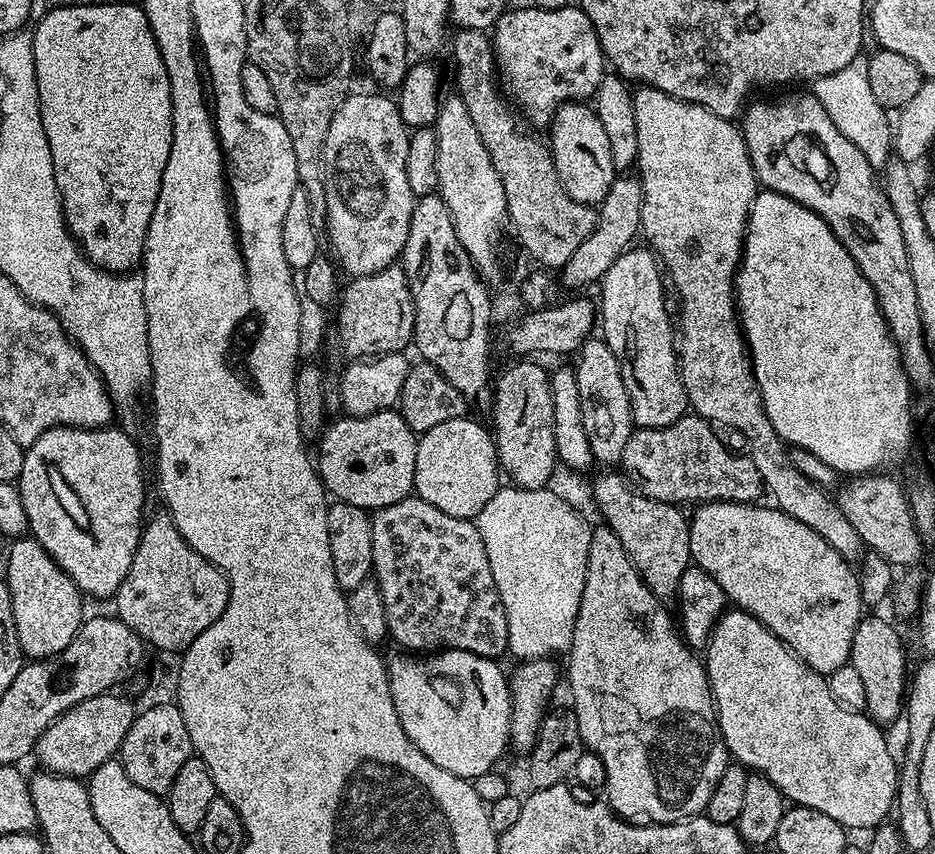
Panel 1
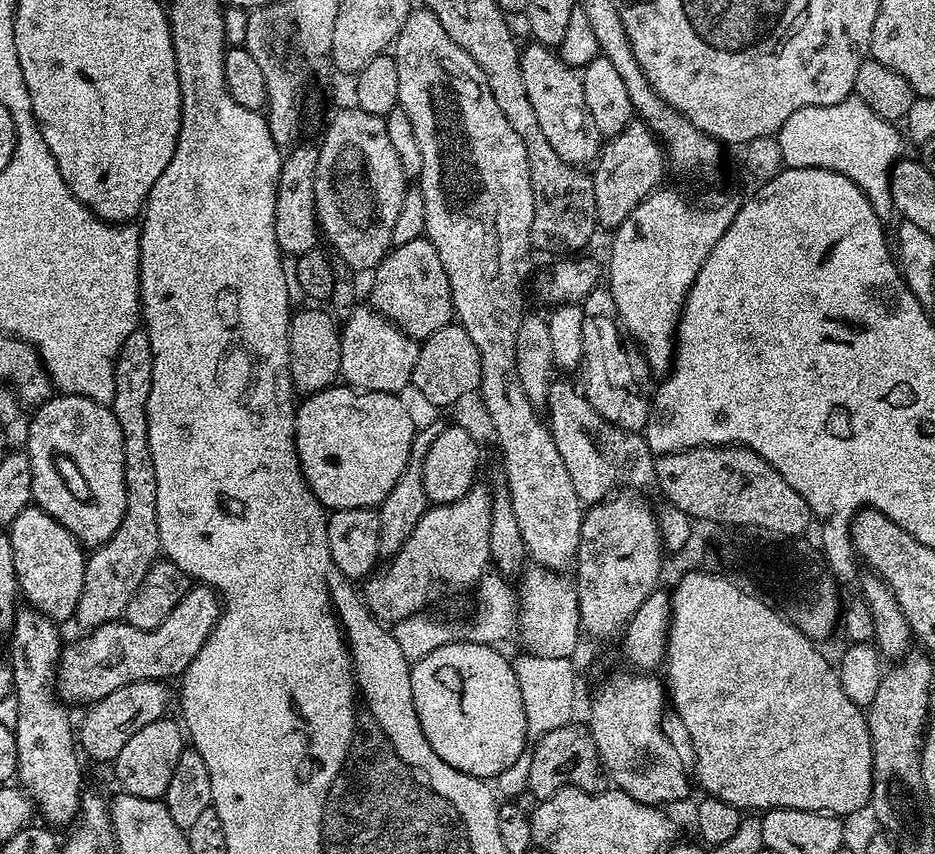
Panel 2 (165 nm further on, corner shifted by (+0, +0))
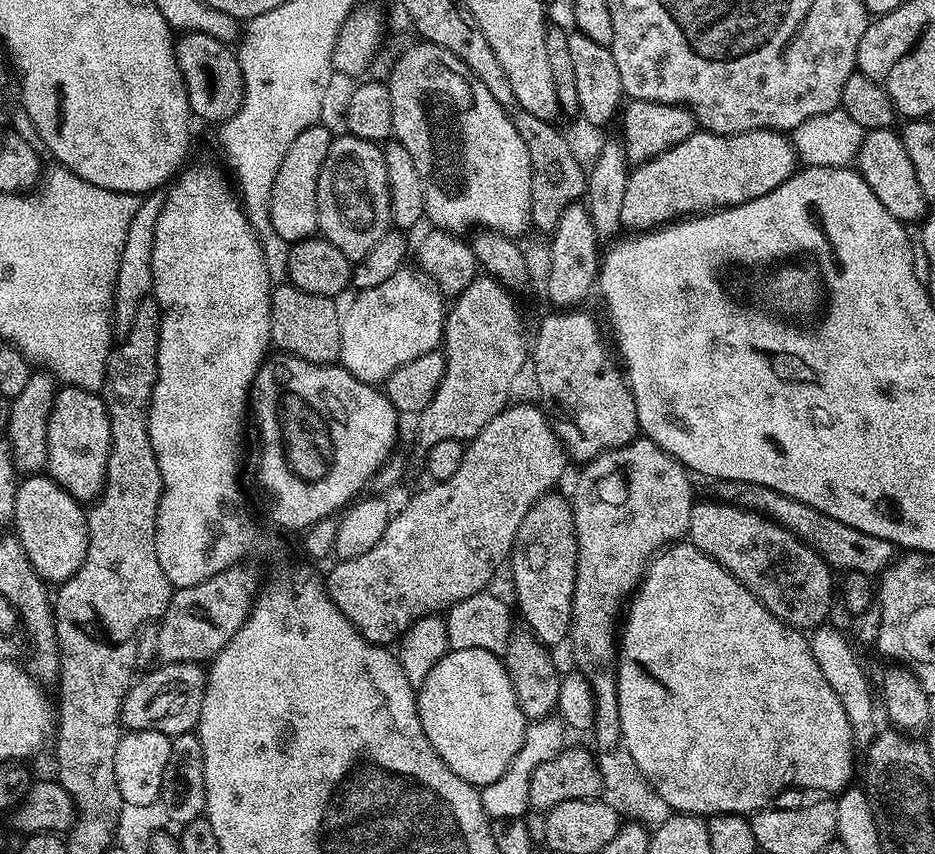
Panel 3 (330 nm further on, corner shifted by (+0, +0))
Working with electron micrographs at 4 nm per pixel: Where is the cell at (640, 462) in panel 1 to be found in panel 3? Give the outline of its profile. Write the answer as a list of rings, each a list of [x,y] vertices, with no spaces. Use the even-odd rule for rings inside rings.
[[[733,480],[719,481],[718,488],[719,499],[741,504],[743,508],[769,516],[774,523],[790,530],[803,544],[814,549],[828,563],[829,568],[837,573],[861,572],[876,578],[898,559],[896,545],[891,544],[886,538],[862,534],[862,530],[854,530],[854,526],[846,526],[846,522],[838,522],[838,518],[830,518],[830,514],[822,514],[822,510],[814,510],[814,506],[806,506],[806,502],[798,502],[798,498],[778,494],[778,490]]]

